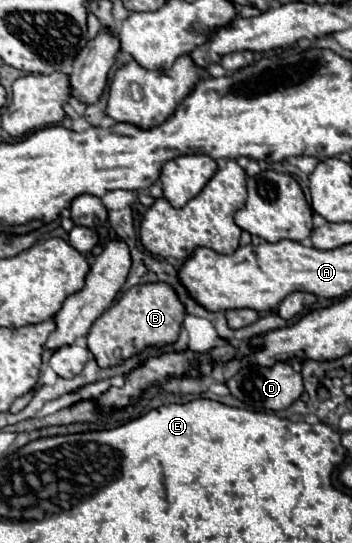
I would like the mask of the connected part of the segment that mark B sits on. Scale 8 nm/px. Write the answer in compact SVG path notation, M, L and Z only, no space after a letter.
M140 284L138 288L130 288L92 324L86 336L88 350L94 354L98 366L102 368L122 364L130 356L140 354L146 346L172 344L178 338L184 316L186 310L168 284Z

